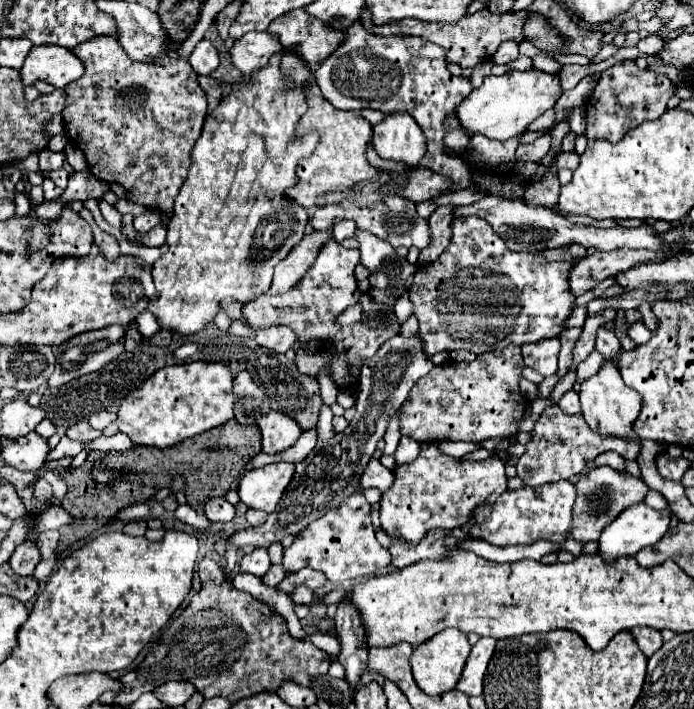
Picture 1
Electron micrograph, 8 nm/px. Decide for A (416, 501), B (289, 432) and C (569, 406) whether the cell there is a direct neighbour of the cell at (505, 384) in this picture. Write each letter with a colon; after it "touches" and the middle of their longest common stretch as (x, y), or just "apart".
A: touches (429, 440)
B: apart
C: apart

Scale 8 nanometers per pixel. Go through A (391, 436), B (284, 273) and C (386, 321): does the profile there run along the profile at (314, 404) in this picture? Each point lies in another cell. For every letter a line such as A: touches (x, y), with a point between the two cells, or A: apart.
A: apart
B: apart
C: touches (302, 373)

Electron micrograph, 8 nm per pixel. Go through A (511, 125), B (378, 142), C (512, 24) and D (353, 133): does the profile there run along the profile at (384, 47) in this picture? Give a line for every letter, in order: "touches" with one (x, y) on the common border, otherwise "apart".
A: touches (458, 105)
B: touches (418, 126)
C: touches (406, 36)
D: touches (336, 107)

